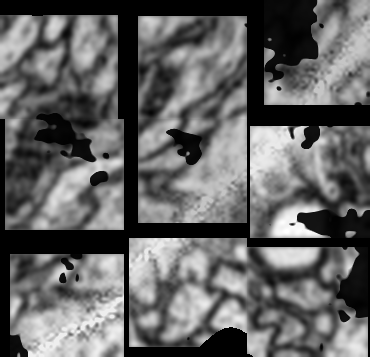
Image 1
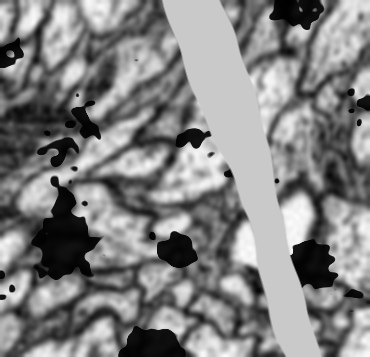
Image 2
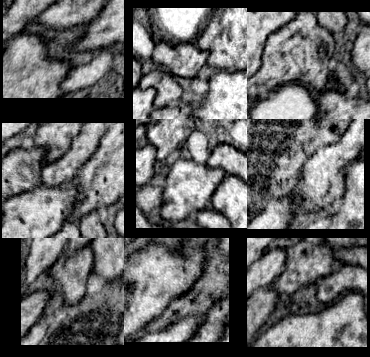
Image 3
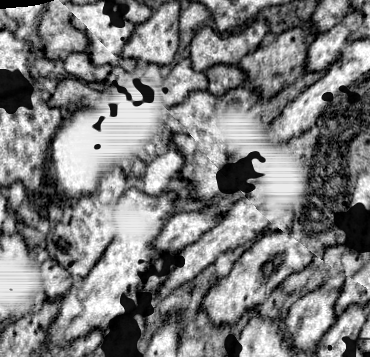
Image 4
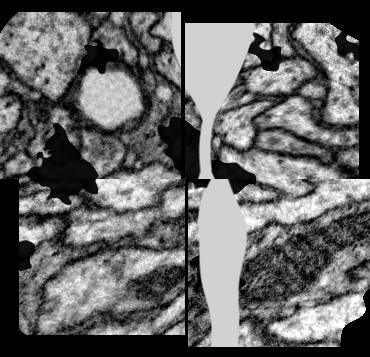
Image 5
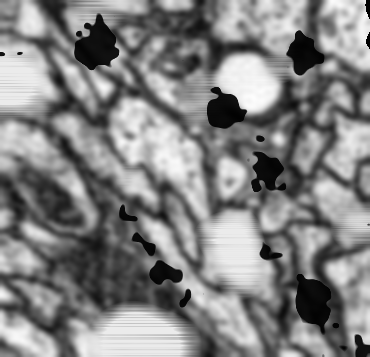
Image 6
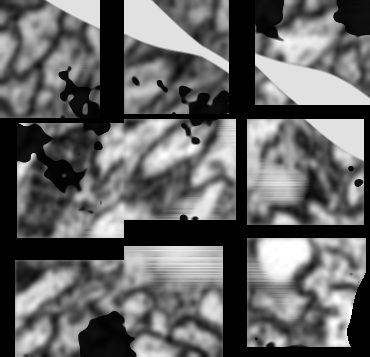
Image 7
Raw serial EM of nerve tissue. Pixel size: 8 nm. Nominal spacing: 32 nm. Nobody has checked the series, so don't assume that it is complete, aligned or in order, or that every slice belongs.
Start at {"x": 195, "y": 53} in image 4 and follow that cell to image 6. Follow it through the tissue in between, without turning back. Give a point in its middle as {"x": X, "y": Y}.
{"x": 311, "y": 239}

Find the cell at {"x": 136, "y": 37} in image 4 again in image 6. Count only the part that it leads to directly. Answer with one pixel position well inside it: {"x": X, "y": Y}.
{"x": 338, "y": 203}

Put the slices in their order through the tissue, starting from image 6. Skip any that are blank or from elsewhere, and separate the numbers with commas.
6, 5, 1, 2, 3, 7, 4

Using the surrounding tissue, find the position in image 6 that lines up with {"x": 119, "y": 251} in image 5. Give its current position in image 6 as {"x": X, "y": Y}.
{"x": 69, "y": 158}

